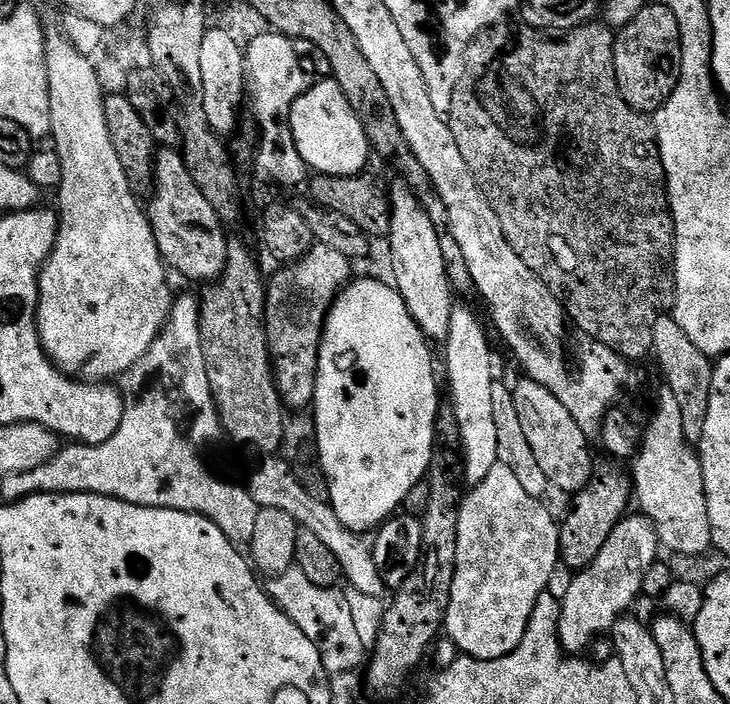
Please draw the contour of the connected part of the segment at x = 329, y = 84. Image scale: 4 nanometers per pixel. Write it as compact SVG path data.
M320 78L297 98L292 107L292 136L305 165L321 176L358 176L370 157L366 130L350 106L342 86L331 78Z

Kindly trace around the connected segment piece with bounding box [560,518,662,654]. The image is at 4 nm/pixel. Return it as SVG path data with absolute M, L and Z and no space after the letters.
M625 518L614 526L606 538L602 550L587 568L577 571L562 595L560 605L560 644L567 653L580 654L597 637L605 635L614 627L617 620L641 595L644 577L649 575L656 551L662 545L656 539L656 529L651 526L632 528L631 519Z

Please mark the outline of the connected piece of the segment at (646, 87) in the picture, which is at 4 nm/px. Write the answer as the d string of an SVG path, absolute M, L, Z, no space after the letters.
M646 3L628 26L615 33L616 81L622 98L638 114L659 112L680 81L680 23L675 11L664 4Z

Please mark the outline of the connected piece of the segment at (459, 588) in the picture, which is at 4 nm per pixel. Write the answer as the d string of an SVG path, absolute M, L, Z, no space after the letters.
M497 464L460 502L458 518L456 577L453 580L451 600L448 603L444 630L463 655L476 660L505 657L521 644L526 626L533 616L538 598L549 587L560 558L560 530L555 520L537 497L526 494L518 474L510 466Z

